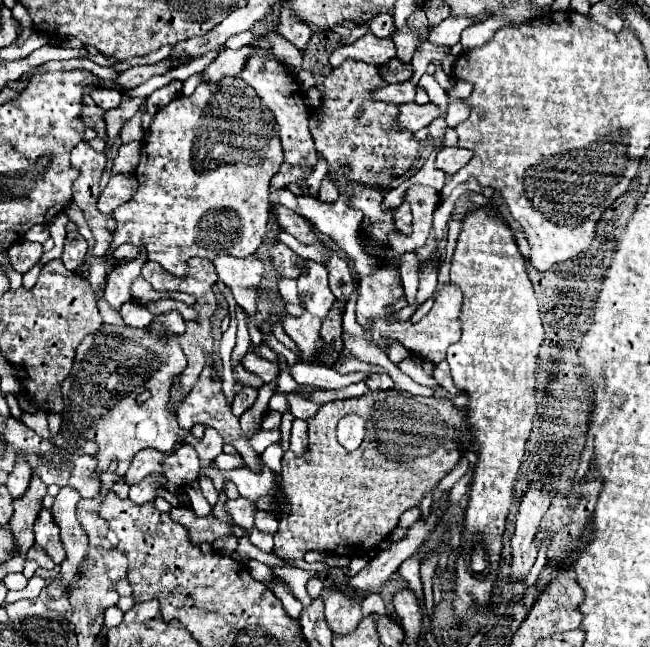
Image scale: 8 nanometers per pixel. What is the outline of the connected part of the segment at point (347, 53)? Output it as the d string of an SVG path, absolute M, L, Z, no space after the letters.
M366 34L360 40L356 40L354 44L336 48L330 56L330 66L336 68L346 58L360 60L360 62L366 62L372 66L382 66L388 60L396 58L396 48L394 48L394 42L390 38L378 38L374 34Z

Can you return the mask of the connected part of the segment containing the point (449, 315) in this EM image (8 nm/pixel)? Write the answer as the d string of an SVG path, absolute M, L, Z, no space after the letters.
M380 266L374 270L370 276L364 276L360 280L360 296L356 302L356 322L372 332L372 342L386 352L388 342L400 342L410 354L416 354L424 360L430 360L434 364L442 362L446 358L448 346L460 340L462 330L460 330L460 310L462 310L462 292L458 286L448 284L444 286L438 294L434 294L434 306L432 310L418 322L412 324L410 320L400 322L394 320L392 314L386 310L392 306L398 298L402 298L404 288L400 282L400 274L396 266Z

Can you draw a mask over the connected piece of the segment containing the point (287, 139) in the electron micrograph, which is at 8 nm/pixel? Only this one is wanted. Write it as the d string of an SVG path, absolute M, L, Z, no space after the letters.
M252 56L252 60L248 60L248 64L244 66L244 72L240 74L242 80L246 80L260 96L262 104L268 106L278 122L278 134L282 140L282 148L284 148L284 162L280 166L280 172L270 180L270 192L288 188L290 184L296 184L304 178L302 166L310 166L312 170L316 168L316 152L314 152L314 144L312 144L312 134L308 128L308 116L310 110L304 104L304 94L302 88L294 82L292 74L286 70L284 64L280 64L278 60L264 60L262 56Z

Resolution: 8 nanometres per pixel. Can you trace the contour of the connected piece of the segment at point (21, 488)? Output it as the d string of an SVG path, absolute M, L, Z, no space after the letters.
M18 454L16 462L14 462L14 470L10 472L8 476L8 490L12 492L14 498L22 496L28 488L28 482L30 482L30 476L32 476L32 468L30 468L30 462L24 458L24 454Z

